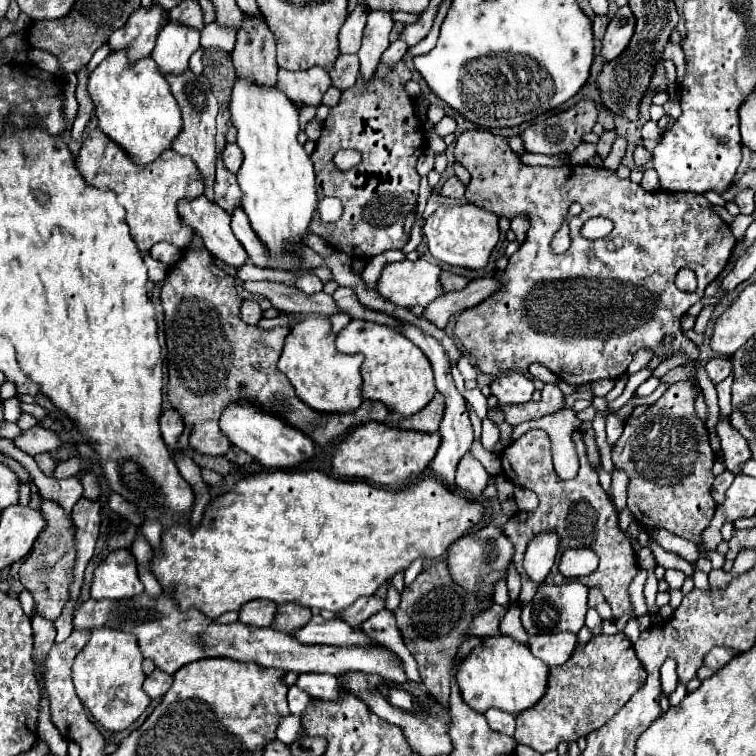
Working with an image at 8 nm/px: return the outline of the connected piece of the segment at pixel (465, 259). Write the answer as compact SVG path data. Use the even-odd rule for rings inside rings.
M461 204L455 208L439 206L423 226L429 252L439 262L451 264L451 266L463 266L471 270L481 270L487 266L491 250L495 248L499 240L499 216L493 212L487 212L475 204Z

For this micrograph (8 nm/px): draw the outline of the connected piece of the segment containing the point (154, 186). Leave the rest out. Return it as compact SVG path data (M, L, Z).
M99 128L91 130L83 140L81 152L77 156L77 168L87 184L97 188L111 188L117 192L119 202L127 210L127 224L131 228L131 236L141 252L149 252L153 244L165 240L183 250L187 250L195 238L195 232L183 224L177 212L177 204L183 196L201 196L201 172L197 172L193 160L181 156L173 150L165 150L153 164L139 166L135 164L129 154L105 136Z

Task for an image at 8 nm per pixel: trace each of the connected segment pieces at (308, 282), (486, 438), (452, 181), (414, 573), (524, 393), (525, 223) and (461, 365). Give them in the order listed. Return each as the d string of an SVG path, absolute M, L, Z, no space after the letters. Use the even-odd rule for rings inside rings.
M303 274L303 276L297 280L297 288L305 292L305 294L317 294L317 292L321 292L323 282L321 282L315 274Z
M483 418L483 432L481 432L481 442L483 442L483 446L485 446L489 452L493 452L497 440L499 440L499 428L497 428L489 418Z
M451 176L451 178L443 184L441 194L443 194L443 196L449 196L449 198L463 198L463 194L465 194L465 184L463 184L457 176Z
M424 558L415 560L404 572L404 585L409 586L415 578L420 574Z
M519 372L499 376L491 382L491 394L499 400L501 406L529 402L533 390L535 390L533 380L527 378L525 374L519 374Z
M517 216L517 218L513 218L511 224L513 224L513 232L515 232L517 242L523 242L525 234L527 234L527 228L529 228L529 220L525 216Z
M461 354L459 362L457 362L457 368L459 368L459 372L463 374L465 380L473 380L477 376L477 370L471 366L471 362L469 362L469 358L465 354Z

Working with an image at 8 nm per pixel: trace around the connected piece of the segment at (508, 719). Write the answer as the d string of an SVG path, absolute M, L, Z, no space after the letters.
M489 708L489 712L485 712L485 718L487 718L491 730L513 736L513 732L515 732L515 716L513 714L501 712L497 708Z

